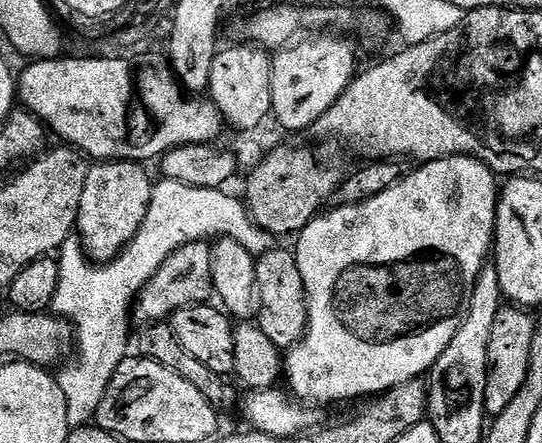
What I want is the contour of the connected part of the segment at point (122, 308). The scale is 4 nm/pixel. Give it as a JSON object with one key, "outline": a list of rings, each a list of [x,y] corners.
{"outline":[[[160,180],[153,185],[150,208],[146,212],[146,220],[142,220],[142,228],[138,228],[131,244],[112,262],[93,264],[76,236],[67,238],[60,245],[58,292],[54,292],[50,310],[72,324],[74,350],[77,355],[80,353],[80,362],[69,361],[58,374],[62,396],[66,396],[69,427],[86,426],[95,419],[102,396],[106,396],[106,388],[110,380],[114,380],[114,372],[118,372],[118,364],[129,357],[128,318],[130,322],[134,303],[144,285],[175,250],[191,242],[211,239],[211,234],[238,240],[238,244],[253,256],[273,249],[273,235],[252,221],[247,205],[237,195],[236,199],[228,192],[224,188],[194,188],[181,182]]]}

